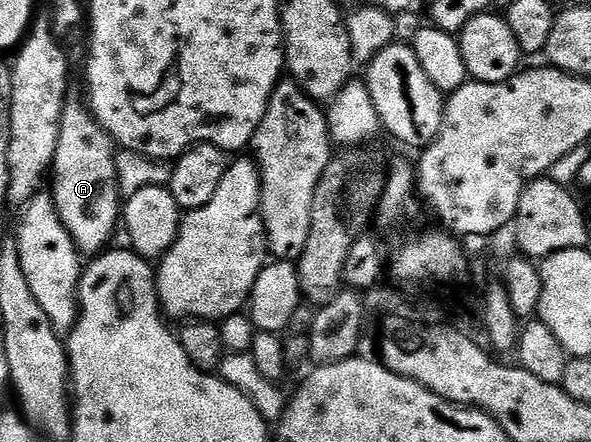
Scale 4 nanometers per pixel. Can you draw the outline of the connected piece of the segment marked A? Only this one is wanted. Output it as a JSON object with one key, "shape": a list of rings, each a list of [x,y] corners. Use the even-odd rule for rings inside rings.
{"shape":[[[66,102],[61,132],[51,168],[55,209],[82,256],[93,257],[110,246],[123,215],[123,196],[117,185],[117,161],[112,137],[97,123],[84,102]]]}

